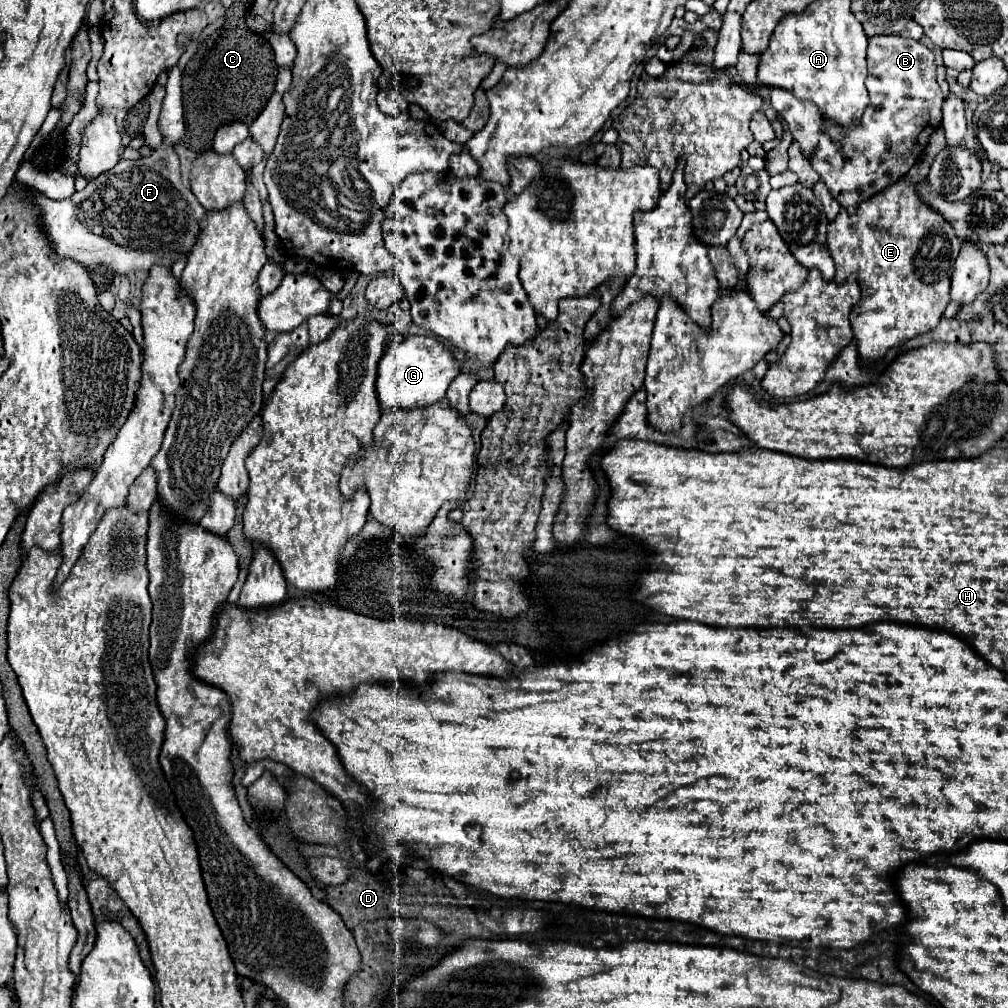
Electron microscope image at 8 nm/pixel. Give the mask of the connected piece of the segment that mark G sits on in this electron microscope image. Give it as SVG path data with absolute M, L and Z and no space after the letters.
M409 336L401 344L389 346L383 358L379 360L377 382L375 382L379 408L385 414L393 408L413 410L413 408L431 406L433 402L445 398L447 386L453 382L457 374L459 374L459 366L443 344L427 336Z

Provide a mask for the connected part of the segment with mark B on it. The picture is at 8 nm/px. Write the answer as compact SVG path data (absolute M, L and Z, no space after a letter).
M903 36L869 38L867 68L869 68L867 90L869 90L871 104L863 112L863 118L859 120L857 126L837 126L829 120L823 120L811 102L797 100L791 92L781 88L771 90L771 104L787 122L787 128L793 134L793 140L799 142L801 146L801 154L809 158L813 170L821 176L821 180L825 182L833 198L849 214L855 212L857 204L885 190L889 184L897 182L919 160L919 156L925 152L925 146L929 144L931 132L937 128L941 120L941 104L943 104L943 94L935 78L935 68L937 68L935 56L927 46L923 46L917 40L903 38Z

